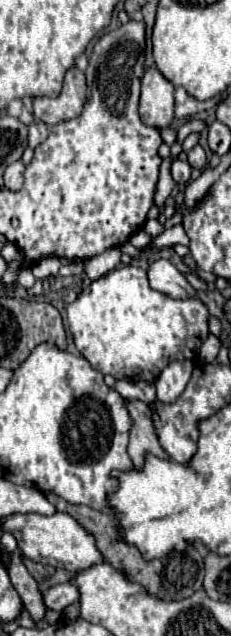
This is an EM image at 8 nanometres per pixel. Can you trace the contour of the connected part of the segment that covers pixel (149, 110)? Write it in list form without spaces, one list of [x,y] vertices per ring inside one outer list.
[[[152,66],[142,76],[140,120],[152,128],[168,128],[174,120],[174,86]]]

